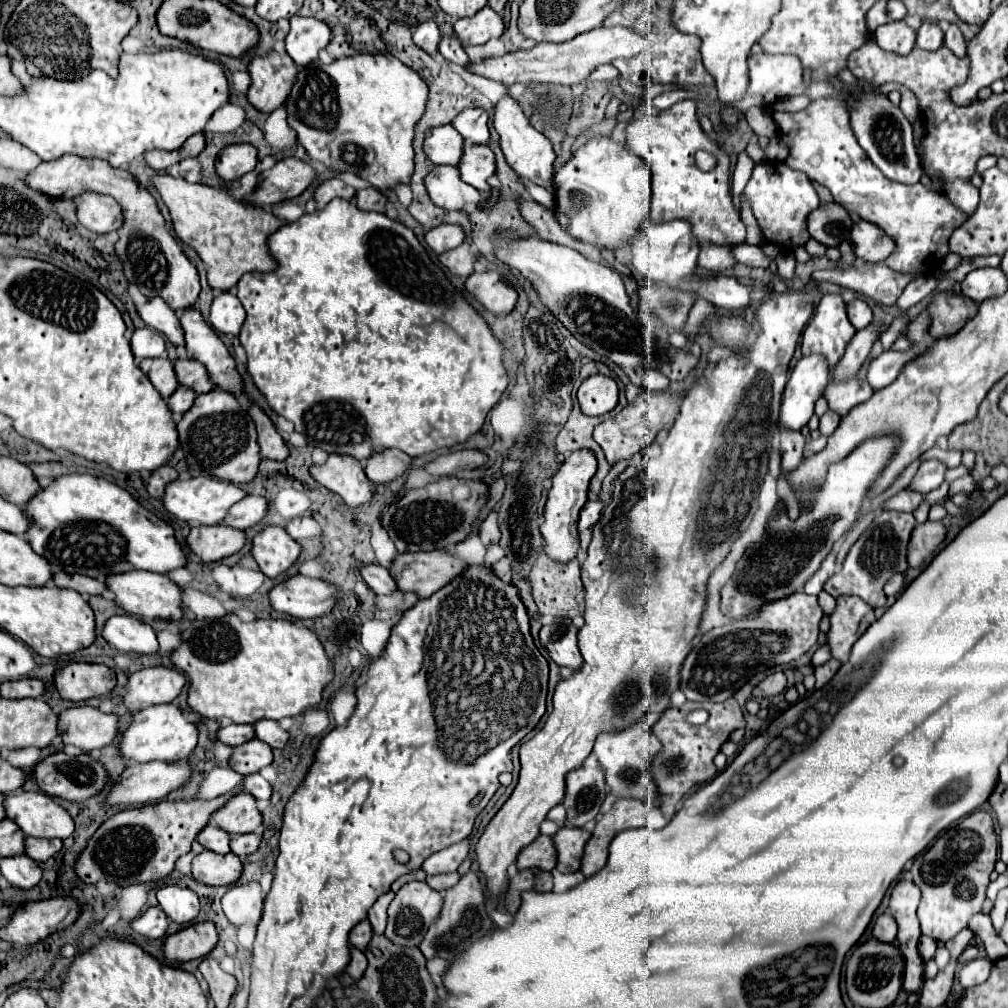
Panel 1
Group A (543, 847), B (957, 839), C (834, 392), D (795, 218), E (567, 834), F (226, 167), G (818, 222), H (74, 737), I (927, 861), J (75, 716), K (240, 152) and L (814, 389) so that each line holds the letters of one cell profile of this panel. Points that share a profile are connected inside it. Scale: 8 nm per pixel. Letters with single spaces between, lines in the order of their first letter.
A
B I
C
D
E
F K
G
H J
L

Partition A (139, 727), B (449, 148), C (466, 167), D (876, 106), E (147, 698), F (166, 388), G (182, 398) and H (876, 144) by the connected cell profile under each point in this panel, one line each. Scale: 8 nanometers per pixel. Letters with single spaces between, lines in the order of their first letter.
A
B
C
D H
E
F
G

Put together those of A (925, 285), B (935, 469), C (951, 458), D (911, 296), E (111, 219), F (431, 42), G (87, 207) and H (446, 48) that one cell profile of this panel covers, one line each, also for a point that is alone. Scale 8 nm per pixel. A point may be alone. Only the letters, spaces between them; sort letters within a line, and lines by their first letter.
A D
B
C
E G
F
H

